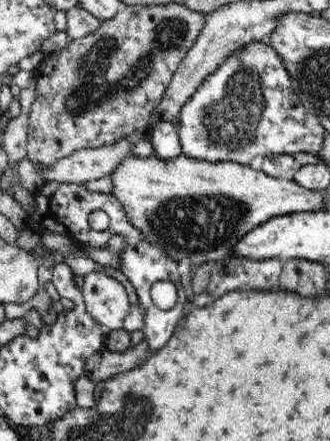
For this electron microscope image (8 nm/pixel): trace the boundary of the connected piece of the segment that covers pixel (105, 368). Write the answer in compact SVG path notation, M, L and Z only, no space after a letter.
M144 337L135 347L126 347L123 352L104 351L89 356L85 364L85 376L94 383L111 378L113 375L135 369L149 355L149 342Z

